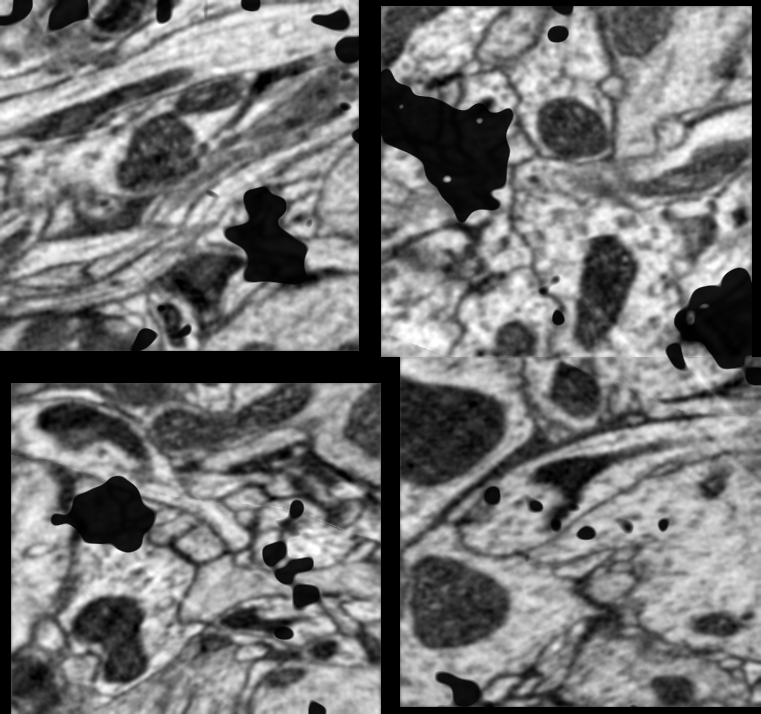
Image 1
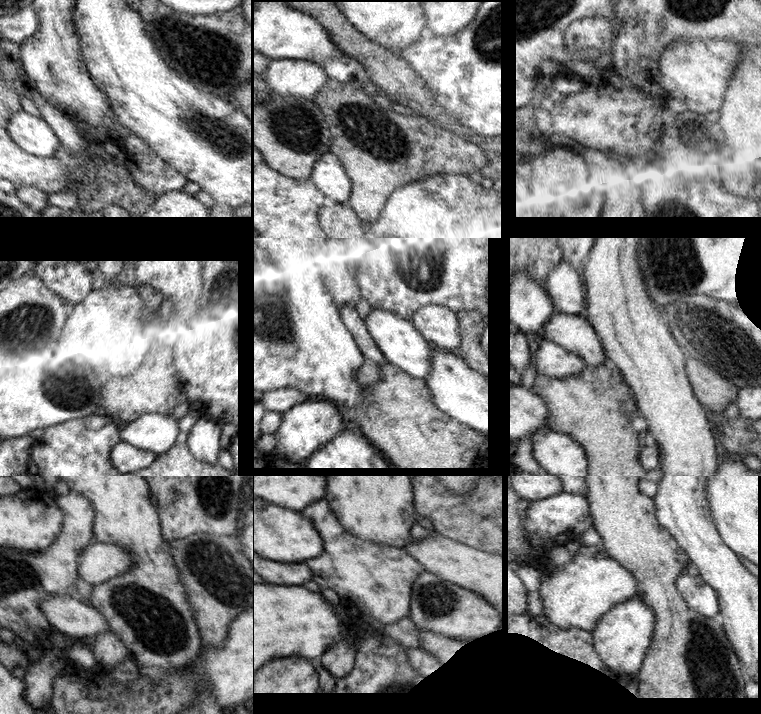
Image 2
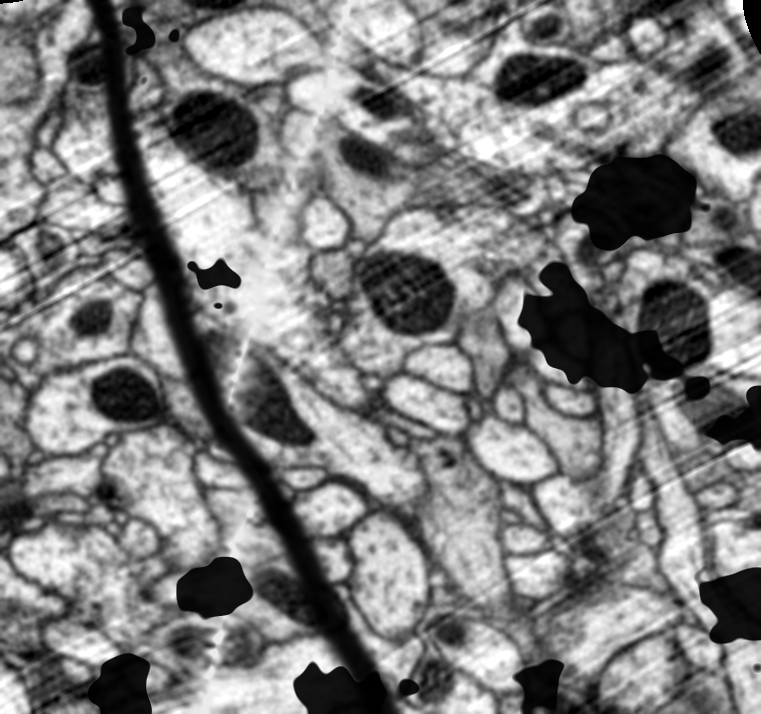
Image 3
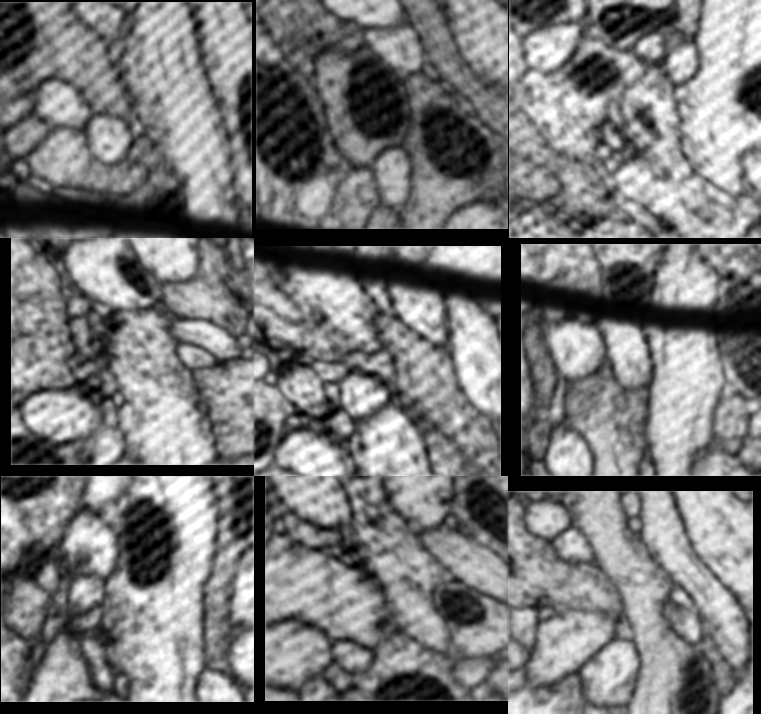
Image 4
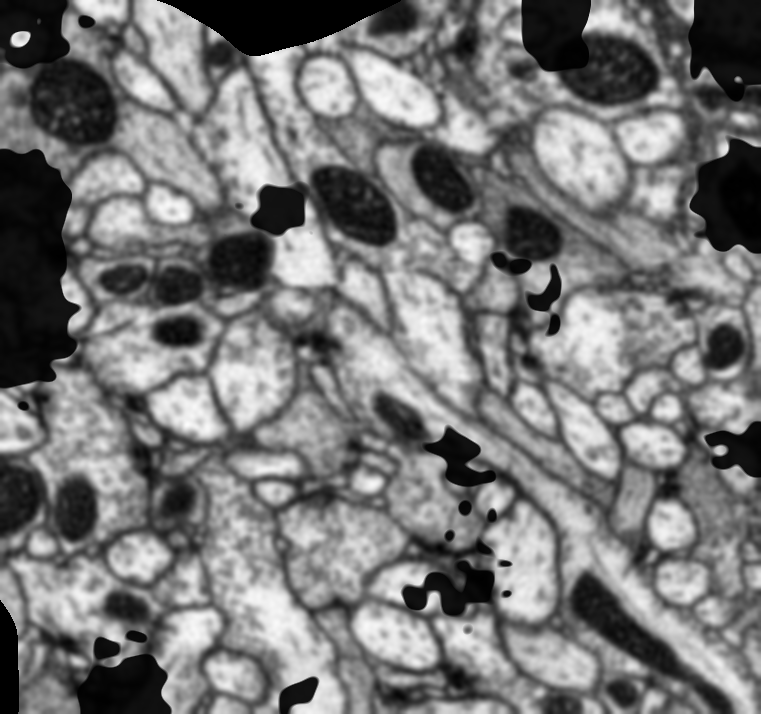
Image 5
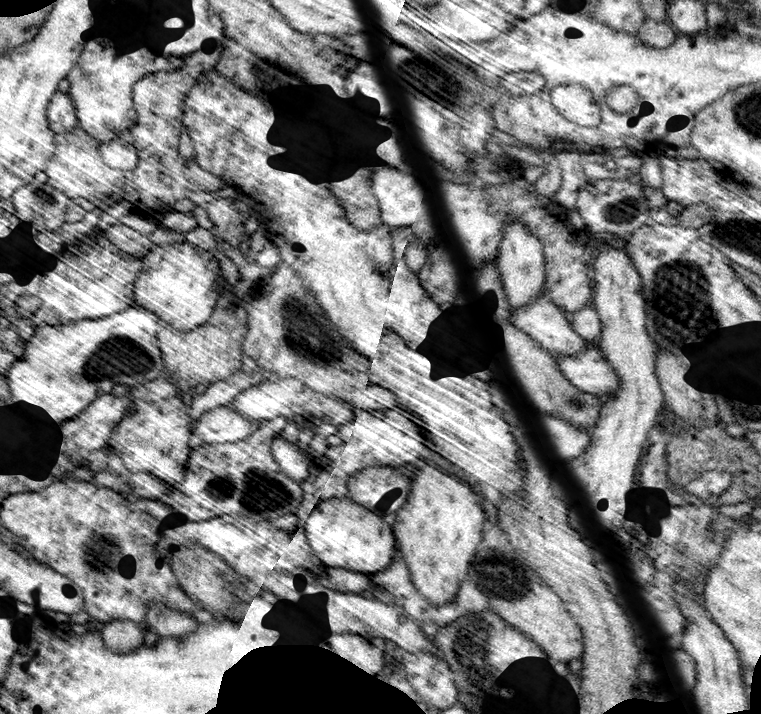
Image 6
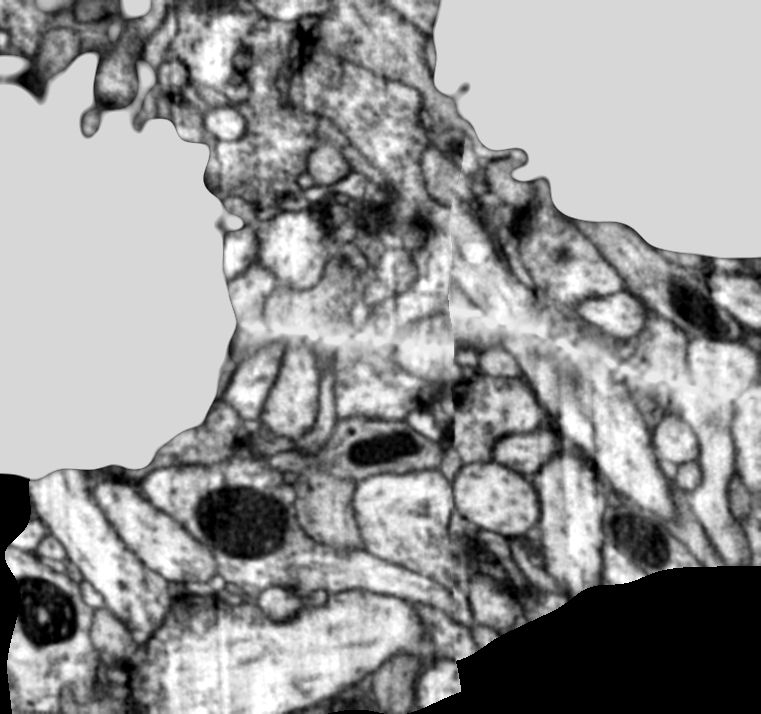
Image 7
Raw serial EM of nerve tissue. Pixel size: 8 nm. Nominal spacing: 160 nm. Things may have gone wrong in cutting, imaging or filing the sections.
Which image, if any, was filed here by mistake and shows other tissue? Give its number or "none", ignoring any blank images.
1

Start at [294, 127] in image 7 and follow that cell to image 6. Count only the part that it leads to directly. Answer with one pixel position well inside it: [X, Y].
[162, 178]

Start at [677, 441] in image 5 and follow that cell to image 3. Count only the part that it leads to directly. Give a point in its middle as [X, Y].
[566, 401]

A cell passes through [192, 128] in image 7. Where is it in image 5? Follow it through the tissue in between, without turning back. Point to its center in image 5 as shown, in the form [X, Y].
[120, 223]

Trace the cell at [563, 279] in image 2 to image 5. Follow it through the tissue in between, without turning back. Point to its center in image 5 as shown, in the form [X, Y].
[688, 364]

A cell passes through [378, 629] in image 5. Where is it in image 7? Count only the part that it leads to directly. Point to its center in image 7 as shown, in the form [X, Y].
[494, 498]

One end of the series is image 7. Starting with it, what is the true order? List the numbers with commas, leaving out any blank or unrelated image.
7, 6, 3, 2, 4, 5

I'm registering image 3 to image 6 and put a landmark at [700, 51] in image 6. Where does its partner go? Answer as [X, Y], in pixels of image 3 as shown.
[668, 68]

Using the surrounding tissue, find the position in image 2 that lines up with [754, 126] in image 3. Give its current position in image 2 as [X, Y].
[735, 46]

